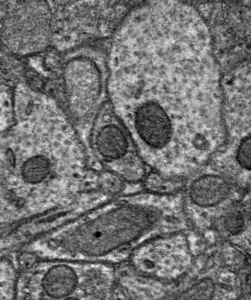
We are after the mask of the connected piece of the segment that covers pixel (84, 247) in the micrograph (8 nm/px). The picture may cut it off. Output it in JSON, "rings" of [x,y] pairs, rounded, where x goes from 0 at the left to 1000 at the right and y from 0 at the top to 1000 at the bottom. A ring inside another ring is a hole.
{"rings":[[[498,610],[498,630],[438,673],[143,790],[84,837],[135,847],[155,867],[410,873],[462,887],[514,877],[526,837],[578,807],[737,777],[757,760],[757,737],[733,707],[725,633],[685,647],[625,647],[574,633],[562,617],[506,620]]]}

